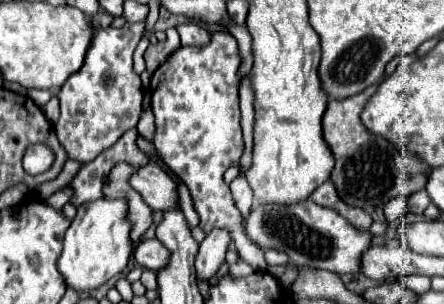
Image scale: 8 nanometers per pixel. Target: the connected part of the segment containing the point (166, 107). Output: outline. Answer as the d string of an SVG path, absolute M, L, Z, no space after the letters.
M209 33L209 43L203 47L179 47L151 77L151 109L155 115L155 135L153 143L163 161L177 173L191 191L195 209L201 217L199 227L209 233L211 229L225 229L229 231L231 239L235 241L239 255L247 261L253 269L267 269L263 251L249 241L243 233L243 217L241 211L235 207L231 197L229 185L223 181L223 173L231 165L239 165L243 155L243 133L241 133L241 113L239 113L239 67L241 67L241 53L237 39L231 33Z

